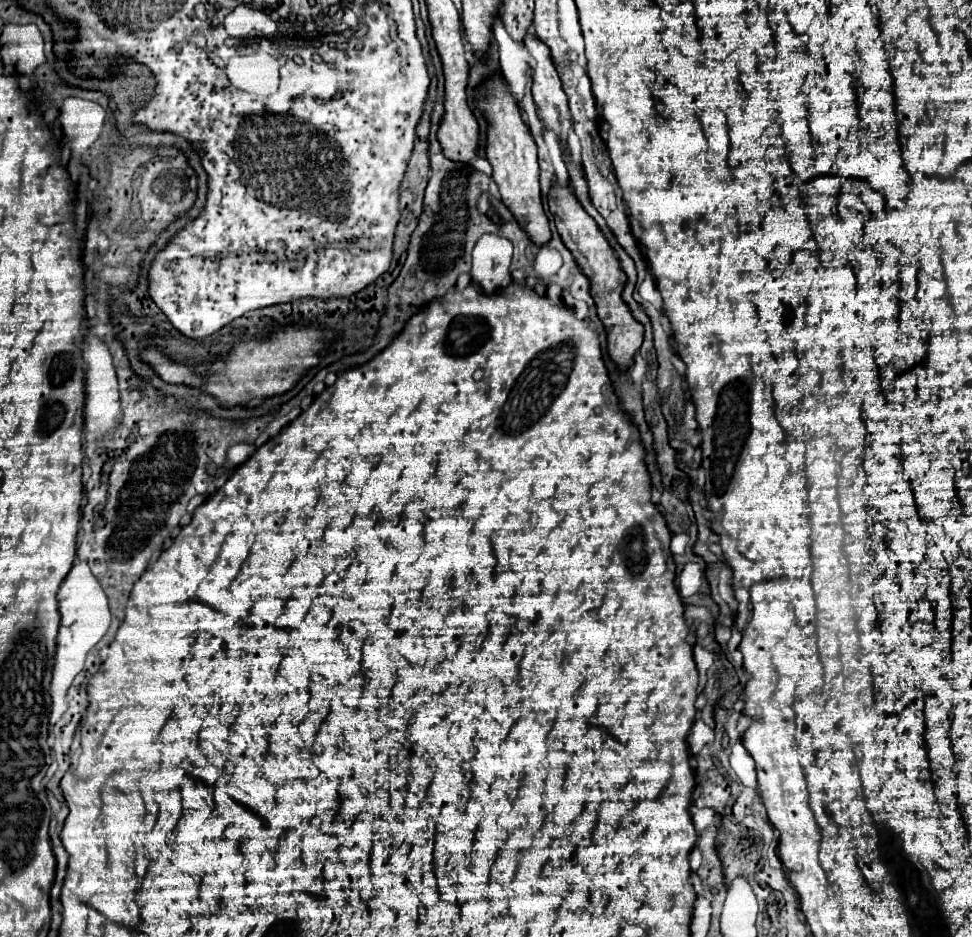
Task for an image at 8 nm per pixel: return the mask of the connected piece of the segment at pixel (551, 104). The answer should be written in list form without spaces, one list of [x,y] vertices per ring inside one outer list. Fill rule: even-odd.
[[[529,26],[525,38],[523,38],[523,44],[527,48],[527,52],[531,54],[531,58],[535,60],[535,66],[533,66],[533,98],[539,106],[539,118],[541,122],[545,124],[545,130],[551,130],[557,134],[559,142],[565,146],[567,144],[567,130],[571,126],[571,116],[569,116],[569,106],[567,106],[567,96],[561,88],[561,80],[557,76],[557,70],[555,70],[555,64],[553,64],[553,58],[551,58],[551,48],[547,48],[543,44],[543,40],[537,38],[537,34],[533,32],[533,26]]]

